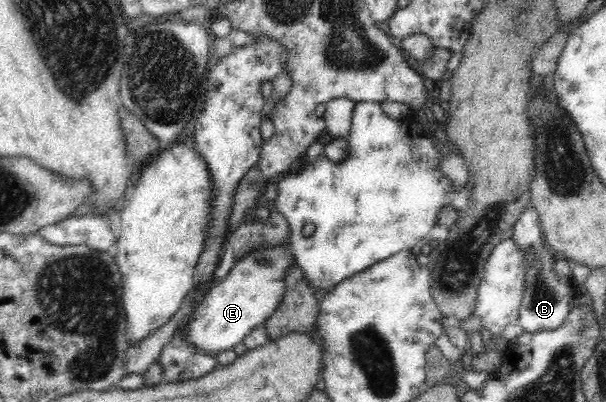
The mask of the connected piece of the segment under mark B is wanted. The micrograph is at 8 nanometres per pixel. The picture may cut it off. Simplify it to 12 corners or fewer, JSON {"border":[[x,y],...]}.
{"border":[[536,209],[511,237],[522,252],[524,333],[556,330],[574,299],[555,272]]}

